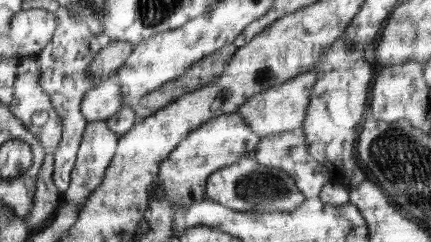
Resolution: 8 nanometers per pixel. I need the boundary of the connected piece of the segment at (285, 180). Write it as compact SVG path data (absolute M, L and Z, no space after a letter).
M245 155L236 163L211 173L205 181L204 197L241 212L287 212L304 201L304 196L287 173L260 165L252 155Z

